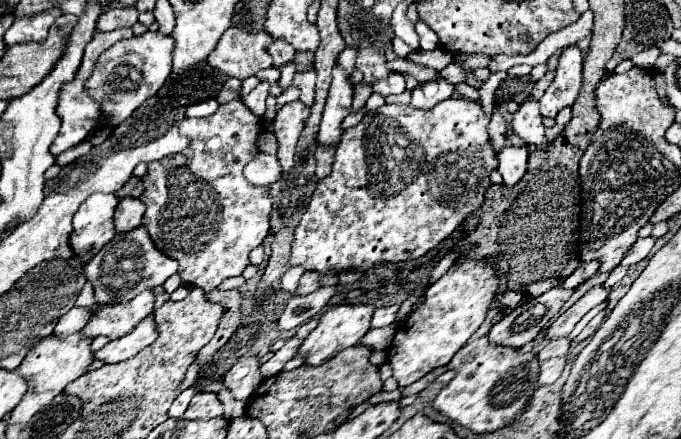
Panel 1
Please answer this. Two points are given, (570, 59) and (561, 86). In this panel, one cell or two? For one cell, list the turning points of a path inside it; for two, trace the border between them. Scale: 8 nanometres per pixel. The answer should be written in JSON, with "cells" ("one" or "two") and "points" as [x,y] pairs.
{"cells":"one","points":[[566,78]]}

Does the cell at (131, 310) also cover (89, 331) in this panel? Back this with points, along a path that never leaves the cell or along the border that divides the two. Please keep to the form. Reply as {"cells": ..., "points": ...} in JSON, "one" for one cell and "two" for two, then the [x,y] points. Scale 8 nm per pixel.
{"cells":"one","points":[[125,321]]}

